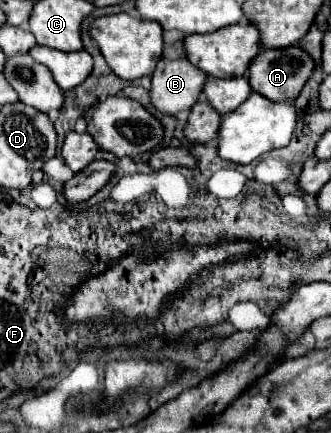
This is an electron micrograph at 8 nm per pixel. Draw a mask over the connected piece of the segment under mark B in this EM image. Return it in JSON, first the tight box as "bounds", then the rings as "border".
{"bounds":[151,39,207,115],"border":[[[179,39],[165,47],[151,81],[153,81],[153,87],[151,87],[153,105],[167,115],[177,115],[179,111],[191,109],[197,103],[197,99],[201,97],[201,91],[203,91],[203,83],[207,81],[207,75],[203,75],[203,71],[199,71],[199,67],[195,67],[187,59],[187,55],[183,51],[183,39]]]}

